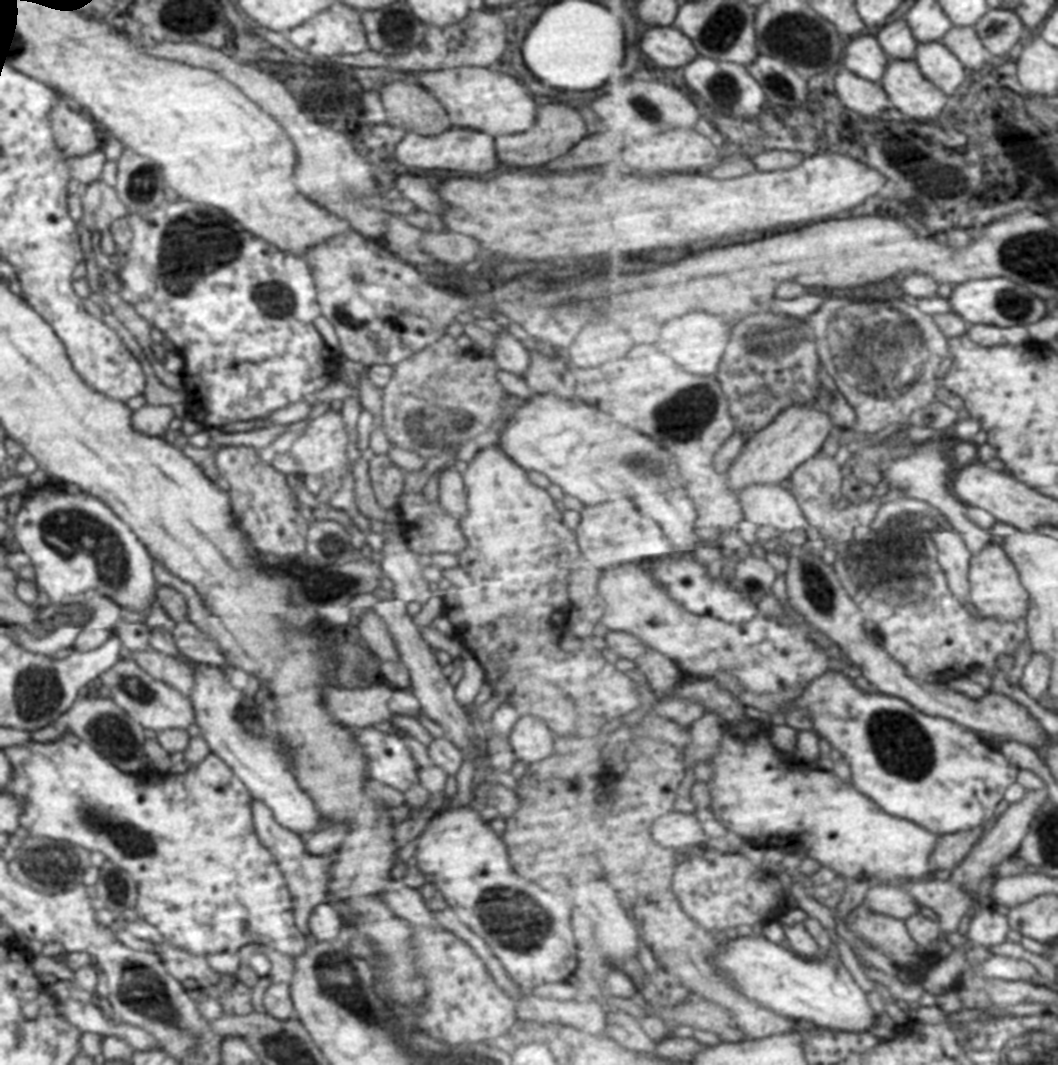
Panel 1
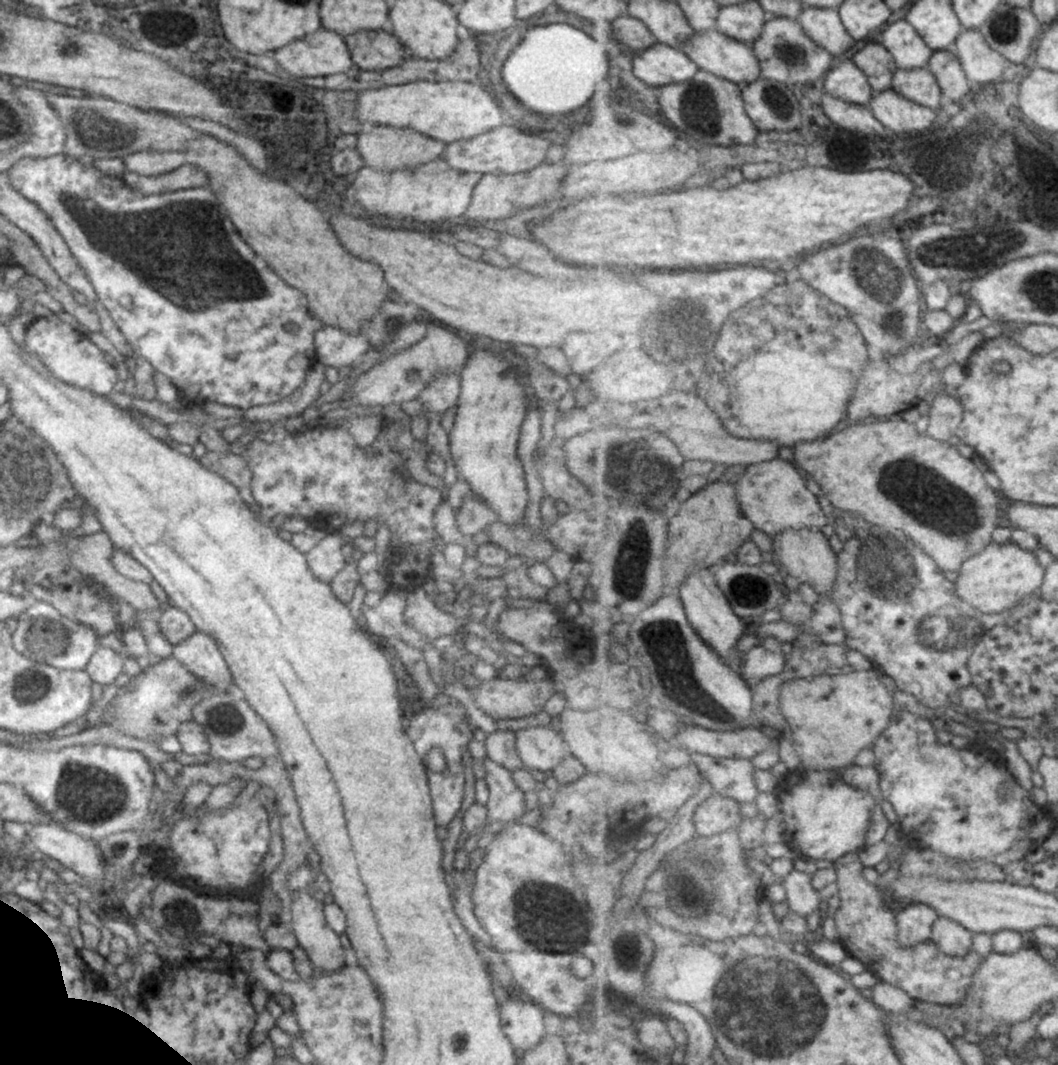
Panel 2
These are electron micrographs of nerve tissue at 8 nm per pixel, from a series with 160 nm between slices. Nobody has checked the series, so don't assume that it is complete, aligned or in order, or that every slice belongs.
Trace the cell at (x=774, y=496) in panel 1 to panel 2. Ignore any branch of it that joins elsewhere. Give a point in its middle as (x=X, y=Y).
(x=806, y=554)

